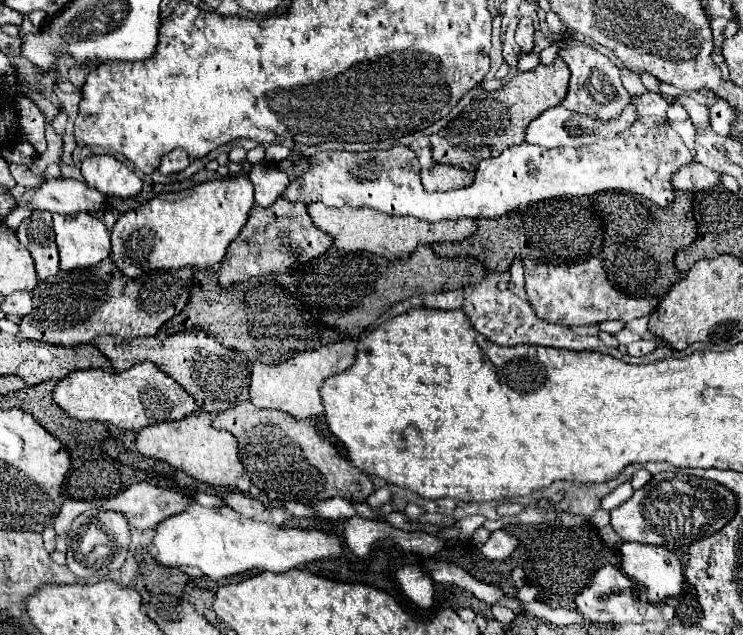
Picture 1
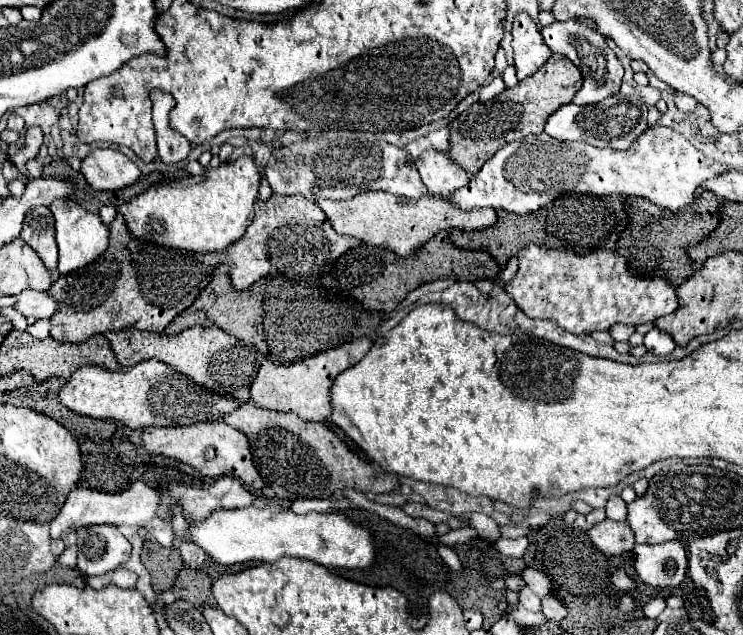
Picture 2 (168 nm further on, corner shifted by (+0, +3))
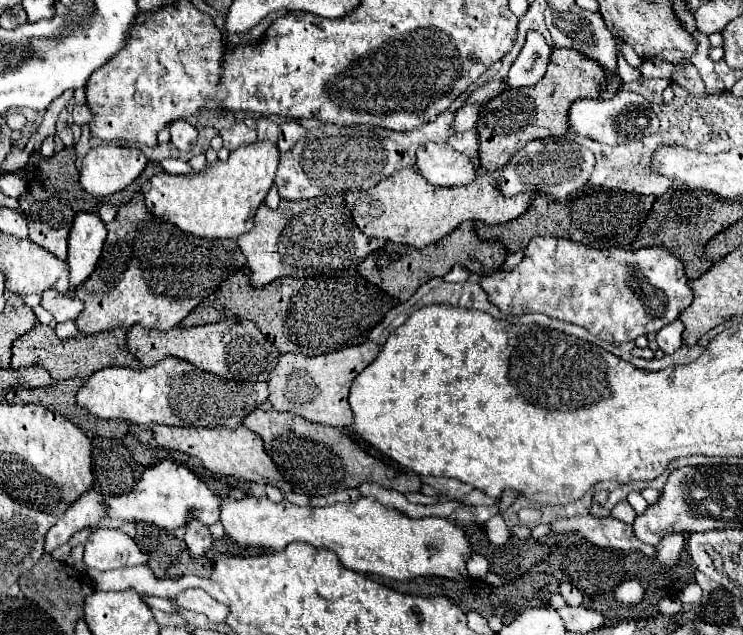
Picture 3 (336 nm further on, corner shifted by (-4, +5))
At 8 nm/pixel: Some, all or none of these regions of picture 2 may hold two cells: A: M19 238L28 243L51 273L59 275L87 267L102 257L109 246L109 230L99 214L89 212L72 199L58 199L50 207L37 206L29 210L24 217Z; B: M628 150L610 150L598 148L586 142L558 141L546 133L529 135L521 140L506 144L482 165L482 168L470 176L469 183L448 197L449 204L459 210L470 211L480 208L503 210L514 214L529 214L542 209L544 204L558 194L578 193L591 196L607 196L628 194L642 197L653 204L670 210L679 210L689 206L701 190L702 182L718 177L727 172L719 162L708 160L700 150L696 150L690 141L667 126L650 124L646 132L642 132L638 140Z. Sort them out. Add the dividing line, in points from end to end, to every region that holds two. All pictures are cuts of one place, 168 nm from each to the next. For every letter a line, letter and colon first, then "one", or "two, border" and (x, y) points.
A: two, border (49, 207), (48, 209), (54, 221), (54, 239), (58, 249), (56, 273)
B: one

